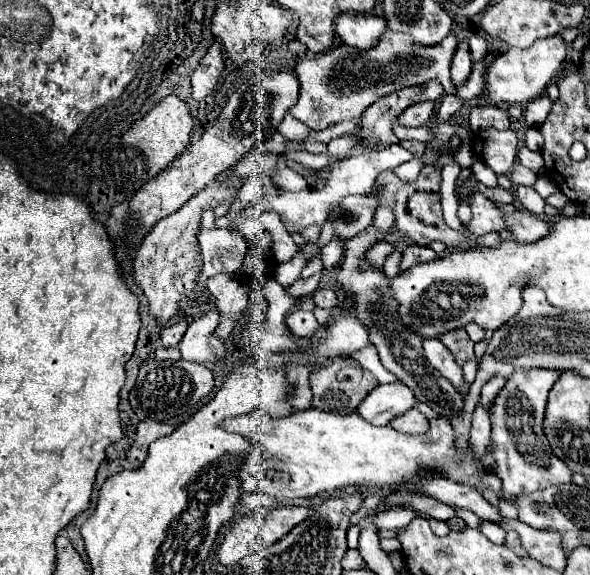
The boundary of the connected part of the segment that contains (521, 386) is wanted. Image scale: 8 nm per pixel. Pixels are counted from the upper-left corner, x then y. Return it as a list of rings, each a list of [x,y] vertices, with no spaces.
[[[531,369],[531,371],[515,371],[505,387],[497,393],[489,407],[491,417],[491,451],[497,463],[495,475],[501,479],[503,497],[499,498],[499,510],[504,518],[517,519],[518,510],[511,502],[511,497],[529,495],[533,491],[571,483],[571,471],[567,465],[557,459],[545,439],[543,433],[543,413],[547,403],[547,393],[553,383],[559,379],[561,371],[551,369]]]

